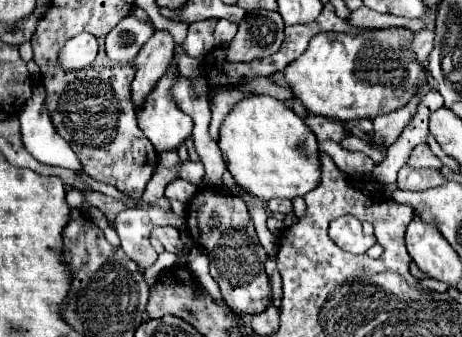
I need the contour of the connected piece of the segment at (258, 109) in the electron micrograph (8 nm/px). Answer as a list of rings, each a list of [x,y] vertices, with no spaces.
[[[254,95],[240,101],[222,121],[218,145],[236,183],[262,201],[304,197],[320,183],[316,135],[302,117],[270,95]]]

